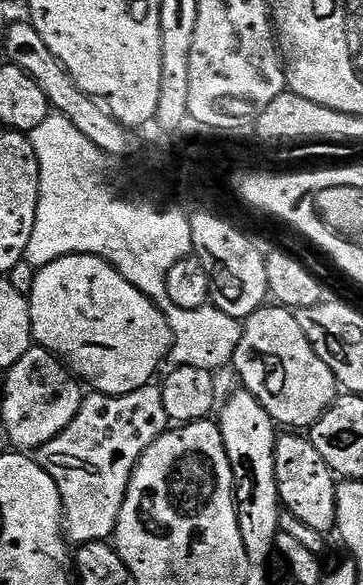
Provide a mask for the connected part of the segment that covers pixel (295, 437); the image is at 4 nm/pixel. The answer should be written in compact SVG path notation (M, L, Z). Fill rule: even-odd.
M288 431L276 439L276 478L280 504L306 527L325 535L336 527L336 487L338 477L307 436Z

